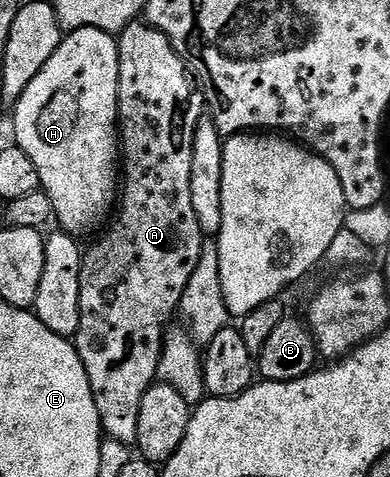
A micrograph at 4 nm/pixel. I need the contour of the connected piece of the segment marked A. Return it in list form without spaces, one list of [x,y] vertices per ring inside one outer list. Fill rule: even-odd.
[[[136,22],[118,33],[117,39],[119,42],[119,135],[121,137],[121,199],[117,204],[119,221],[116,222],[115,228],[109,229],[91,249],[88,247],[83,253],[81,322],[77,334],[73,337],[73,343],[85,366],[85,374],[89,374],[89,386],[95,395],[97,414],[103,427],[104,437],[131,446],[134,445],[137,438],[137,418],[141,414],[141,398],[145,390],[149,390],[151,385],[156,383],[159,374],[159,359],[163,353],[165,329],[172,323],[170,322],[171,315],[175,316],[180,311],[182,292],[187,287],[193,270],[197,269],[205,241],[201,226],[197,222],[197,213],[193,211],[193,201],[189,190],[189,166],[193,166],[193,134],[199,125],[200,116],[204,115],[205,104],[199,98],[191,100],[193,80],[189,75],[187,63],[177,54],[177,50],[173,50],[166,34],[157,31],[146,22]]]

